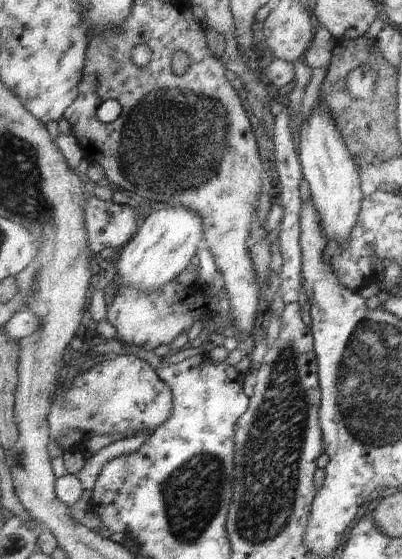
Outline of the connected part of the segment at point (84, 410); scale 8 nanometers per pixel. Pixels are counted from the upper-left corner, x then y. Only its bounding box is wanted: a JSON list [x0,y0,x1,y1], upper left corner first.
[48,354,174,439]

